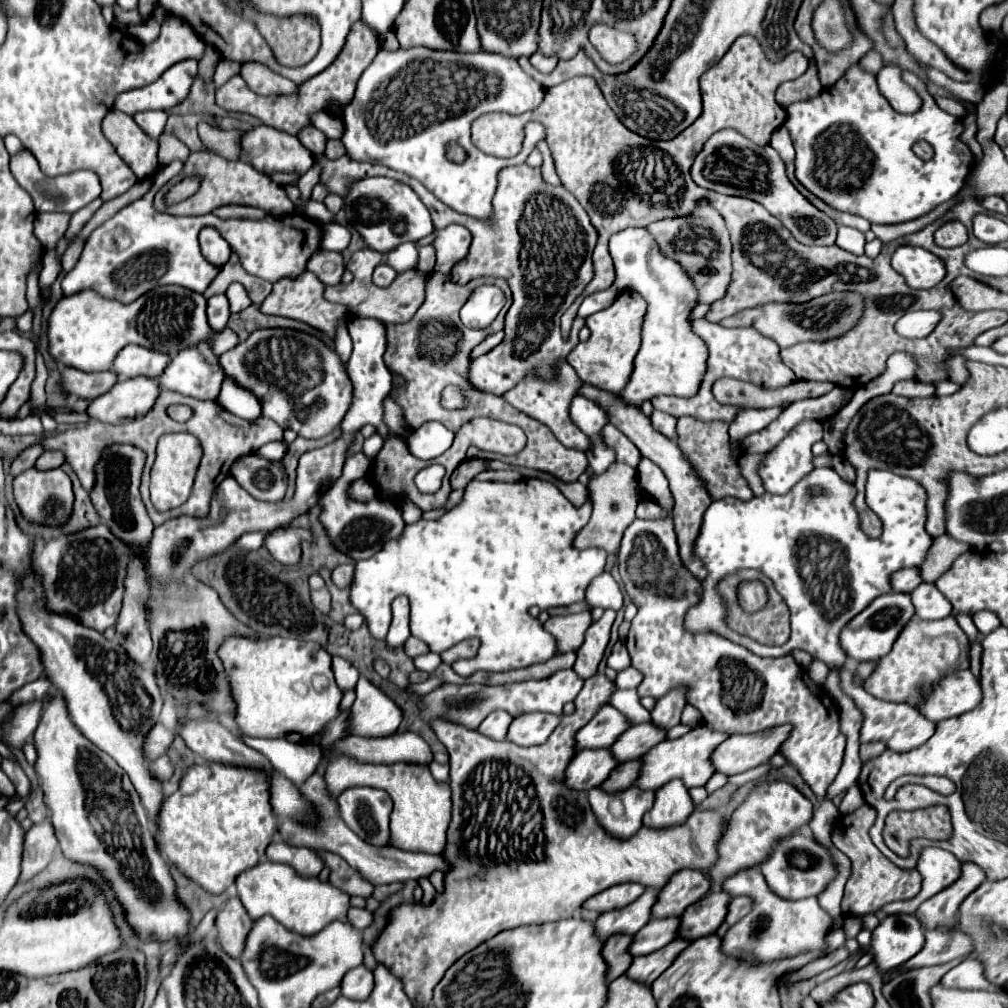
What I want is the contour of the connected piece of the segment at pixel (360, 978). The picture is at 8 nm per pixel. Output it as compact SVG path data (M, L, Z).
M364 965L354 967L354 969L350 969L350 973L344 975L340 987L342 987L344 997L364 1001L364 999L368 999L368 995L372 993L372 987L374 987L372 971L368 971Z

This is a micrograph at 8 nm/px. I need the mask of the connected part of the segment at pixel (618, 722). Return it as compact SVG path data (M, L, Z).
M604 705L584 727L576 731L576 751L610 747L614 743L614 737L618 737L618 733L626 729L626 719L612 705Z

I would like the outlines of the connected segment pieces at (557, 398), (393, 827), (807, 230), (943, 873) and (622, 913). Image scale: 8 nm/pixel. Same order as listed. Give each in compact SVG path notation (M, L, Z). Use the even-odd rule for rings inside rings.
M562 361L560 367L560 375L558 375L558 381L556 383L550 383L550 381L542 381L542 379L536 379L536 377L528 377L526 381L522 381L520 385L516 385L514 389L506 391L502 395L504 401L508 401L512 407L516 407L518 411L526 413L528 417L544 423L546 427L552 429L552 433L558 437L558 441L562 441L566 447L570 449L578 449L578 451L590 451L592 449L592 441L586 433L582 433L568 417L568 405L570 405L570 397L574 397L578 393L578 385L580 385L580 377L576 375L576 371Z
M338 757L330 761L330 773L324 773L326 789L330 797L338 797L342 789L368 785L388 791L394 801L394 811L390 817L390 845L402 851L414 853L440 853L446 843L446 829L450 821L450 787L448 783L438 783L430 775L428 765L412 763L392 763L392 765L364 765L348 757Z
M722 129L704 143L704 149L698 153L690 173L700 187L724 195L740 195L758 201L770 215L782 221L782 225L794 235L796 241L804 245L834 245L836 241L836 223L826 217L826 213L818 211L812 203L808 203L806 197L802 197L802 193L790 183L790 179L786 177L784 161L770 145L758 147L738 131ZM716 153L722 155L722 159L716 159L713 182L708 179L712 173L712 157L716 157Z
M926 847L920 853L916 869L922 875L922 889L916 897L908 901L896 901L886 905L884 909L876 912L877 916L894 915L894 913L914 913L926 899L936 895L940 889L946 889L946 885L954 883L960 873L960 861L938 847Z
M646 889L646 893L642 897L638 897L638 901L634 901L622 909L602 913L594 921L596 937L606 941L608 937L612 937L616 933L628 933L628 935L636 933L642 925L646 925L650 921L650 909L656 901L656 895L658 895L656 889Z

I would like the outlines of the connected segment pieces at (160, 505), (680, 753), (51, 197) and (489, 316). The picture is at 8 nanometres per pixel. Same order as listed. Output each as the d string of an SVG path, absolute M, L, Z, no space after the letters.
M170 433L158 439L156 459L150 471L150 495L152 495L152 505L158 511L168 511L168 509L174 509L186 503L186 499L190 497L198 461L200 461L200 443L194 435Z
M704 725L688 731L686 735L682 735L680 739L664 739L658 745L654 745L654 749L650 749L646 755L640 757L642 767L638 771L638 779L634 781L634 785L642 791L658 791L662 785L666 785L672 779L680 779L688 789L690 787L702 787L706 785L706 781L712 777L714 767L710 763L710 753L726 739L728 735L722 733L714 733L712 729L706 729Z
M22 149L10 157L10 171L16 177L16 181L32 195L34 208L38 213L74 213L82 207L86 207L88 203L92 203L96 197L100 197L100 181L98 181L96 173L80 169L80 171L60 175L54 179L46 177L40 171L38 161L28 153L28 149Z
M482 285L470 295L466 305L462 307L460 317L466 327L484 329L496 319L502 307L504 307L504 293L498 287Z

